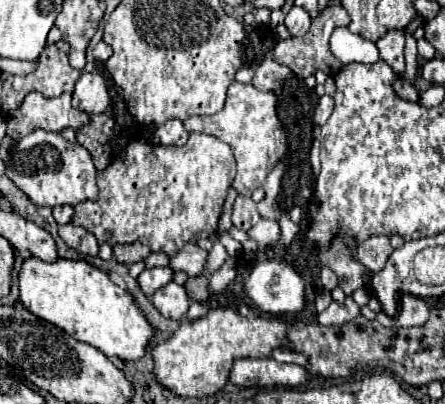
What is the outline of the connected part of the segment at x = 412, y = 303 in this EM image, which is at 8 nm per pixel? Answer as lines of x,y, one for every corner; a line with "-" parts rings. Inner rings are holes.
404,295
396,317
388,317
384,311
380,311
376,315
376,319
384,327
416,327
416,325
424,325
428,321
428,307
420,297

